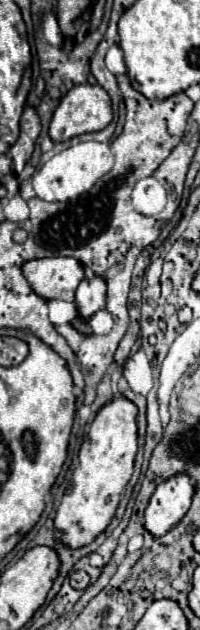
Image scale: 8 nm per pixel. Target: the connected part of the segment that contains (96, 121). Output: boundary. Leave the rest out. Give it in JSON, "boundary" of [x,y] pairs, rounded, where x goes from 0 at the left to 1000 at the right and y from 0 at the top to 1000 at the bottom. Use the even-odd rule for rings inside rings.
{"boundary":[[[490,133],[370,137],[270,175],[250,219],[320,225],[430,210],[490,210],[560,194],[550,152]]]}

